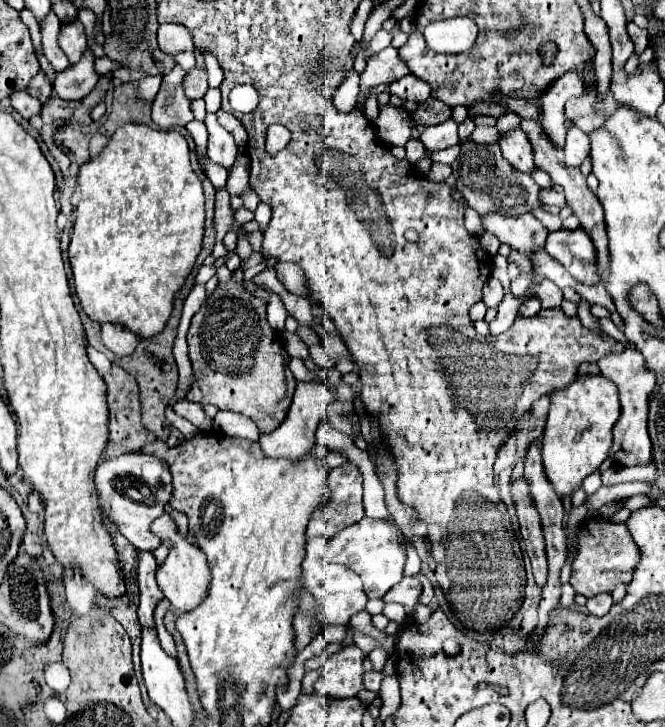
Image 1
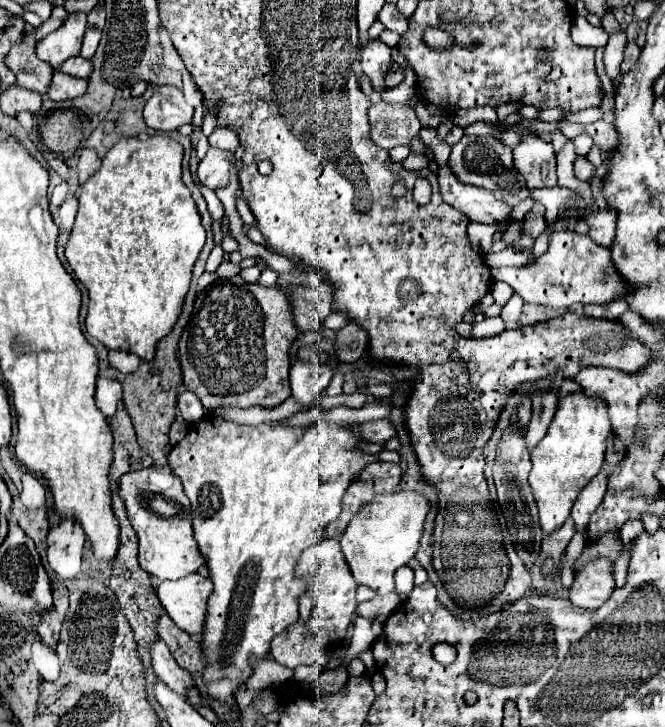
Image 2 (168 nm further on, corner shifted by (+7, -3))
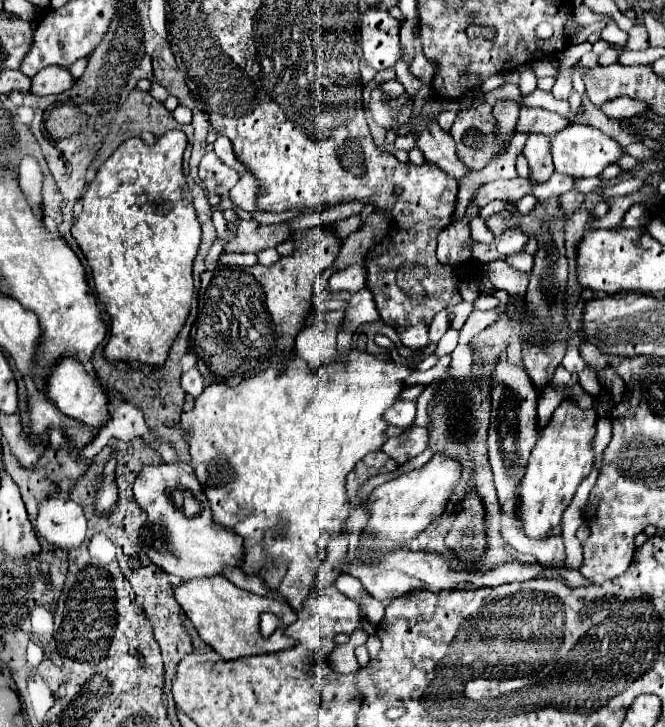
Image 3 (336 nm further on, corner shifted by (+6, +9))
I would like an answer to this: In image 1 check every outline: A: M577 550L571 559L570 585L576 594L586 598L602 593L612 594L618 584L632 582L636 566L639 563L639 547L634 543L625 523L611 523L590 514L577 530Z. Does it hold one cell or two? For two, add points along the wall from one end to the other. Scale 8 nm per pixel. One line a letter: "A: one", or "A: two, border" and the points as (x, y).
A: one

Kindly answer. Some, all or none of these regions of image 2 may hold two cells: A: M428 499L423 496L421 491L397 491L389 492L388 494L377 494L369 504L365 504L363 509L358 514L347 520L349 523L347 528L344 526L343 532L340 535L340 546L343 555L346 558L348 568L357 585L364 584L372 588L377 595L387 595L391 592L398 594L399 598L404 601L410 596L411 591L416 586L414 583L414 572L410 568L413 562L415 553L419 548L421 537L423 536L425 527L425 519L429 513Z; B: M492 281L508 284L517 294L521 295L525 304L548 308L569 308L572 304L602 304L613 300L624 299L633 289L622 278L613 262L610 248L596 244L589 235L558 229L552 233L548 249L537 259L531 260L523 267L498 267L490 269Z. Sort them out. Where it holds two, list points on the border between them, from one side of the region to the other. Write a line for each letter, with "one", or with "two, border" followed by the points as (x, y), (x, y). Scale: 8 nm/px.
A: two, border (409, 564), (402, 565), (394, 573), (394, 591)
B: one

